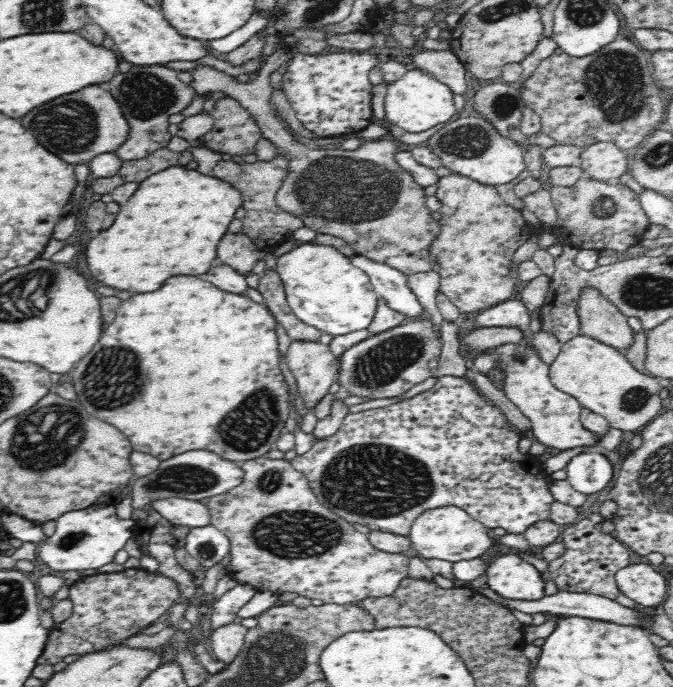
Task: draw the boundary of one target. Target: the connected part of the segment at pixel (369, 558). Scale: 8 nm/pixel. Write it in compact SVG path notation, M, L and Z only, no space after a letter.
M265 456L254 458L253 460L238 462L244 476L242 482L228 490L228 492L213 496L208 500L207 507L211 516L211 525L220 529L229 538L230 541L230 565L227 570L239 583L251 585L257 592L270 591L276 594L284 592L296 593L306 598L318 598L326 604L348 605L351 603L358 604L366 598L388 598L400 588L400 581L409 576L409 553L396 553L384 552L372 546L367 534L356 531L347 520L344 520L338 514L334 514L330 509L327 509L323 504L319 503L317 496L309 485L309 480L304 474L296 470L290 461L273 460Z

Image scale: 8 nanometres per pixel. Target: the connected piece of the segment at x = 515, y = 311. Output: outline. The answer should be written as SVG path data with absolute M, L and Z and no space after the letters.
M508 299L496 304L496 306L480 311L476 316L474 327L516 327L522 332L529 332L530 315L528 307L520 299Z

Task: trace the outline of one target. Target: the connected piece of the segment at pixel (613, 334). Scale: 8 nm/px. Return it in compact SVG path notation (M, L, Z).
M596 287L581 290L577 308L580 335L612 346L622 354L632 346L636 332L628 325L628 317L622 315Z

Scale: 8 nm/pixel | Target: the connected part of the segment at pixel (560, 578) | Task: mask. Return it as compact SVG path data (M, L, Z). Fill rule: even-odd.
M587 512L579 522L563 527L559 540L564 544L564 553L550 560L547 570L559 591L594 594L635 609L636 602L619 592L615 581L618 570L630 565L630 552L614 534L602 532L604 521L600 513Z

